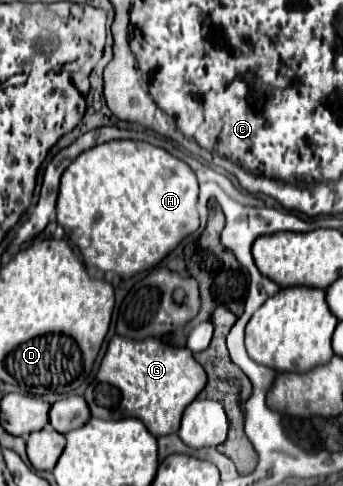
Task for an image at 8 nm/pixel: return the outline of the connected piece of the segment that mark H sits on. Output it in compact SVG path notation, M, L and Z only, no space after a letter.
M110 141L84 151L64 171L58 195L58 225L80 249L88 265L100 271L114 271L122 279L156 267L184 237L200 227L198 217L198 181L194 171L168 151L144 141Z

